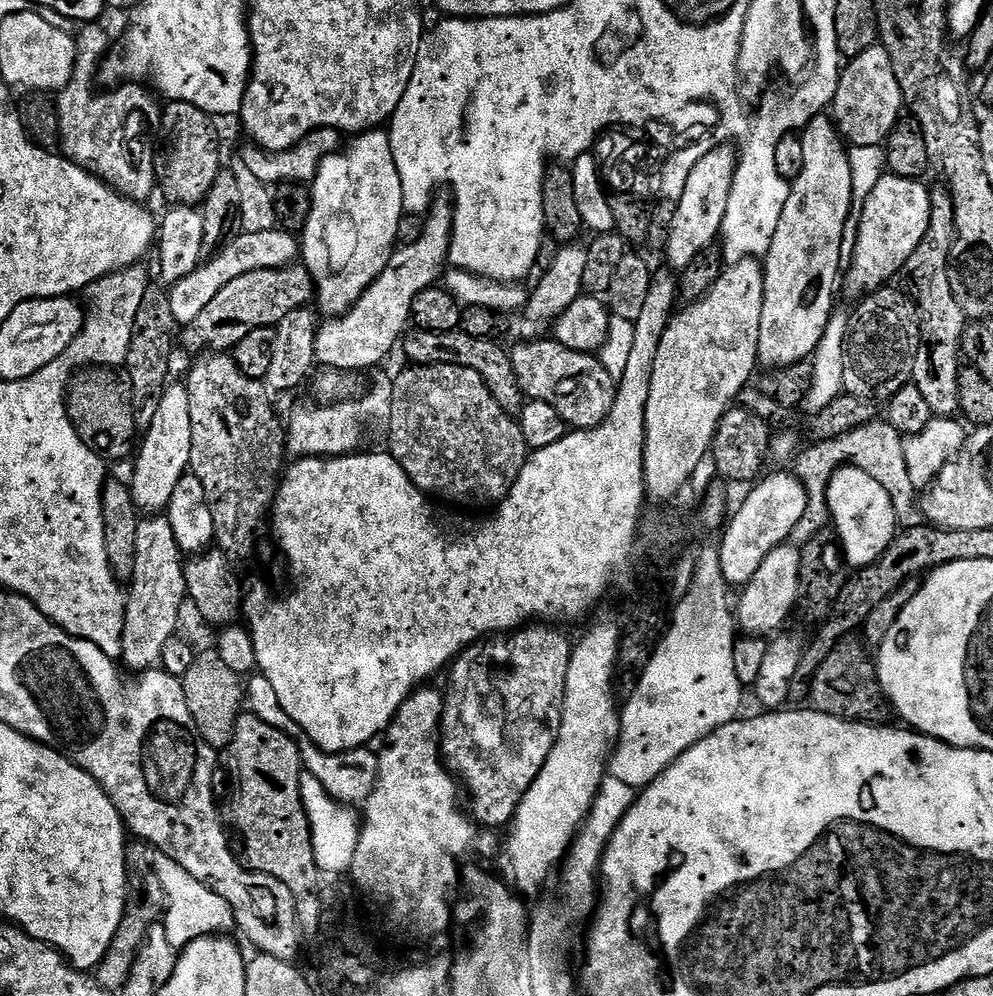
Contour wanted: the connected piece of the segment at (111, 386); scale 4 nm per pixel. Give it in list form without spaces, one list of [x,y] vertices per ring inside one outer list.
[[[89,366],[77,371],[68,385],[66,403],[74,430],[108,462],[120,460],[123,456],[131,457],[138,440],[135,415],[128,414],[120,424],[120,404],[116,401],[116,396],[127,397],[129,392],[129,385],[122,379],[119,371],[99,366]]]

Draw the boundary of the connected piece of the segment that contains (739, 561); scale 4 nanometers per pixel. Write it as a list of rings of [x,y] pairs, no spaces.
[[[791,471],[767,476],[751,489],[753,492],[741,502],[740,509],[731,513],[723,529],[724,537],[718,543],[722,574],[728,579],[729,585],[748,584],[750,578],[758,574],[762,562],[766,562],[766,554],[789,539],[794,526],[801,521],[802,514],[806,511],[807,492],[797,476]]]

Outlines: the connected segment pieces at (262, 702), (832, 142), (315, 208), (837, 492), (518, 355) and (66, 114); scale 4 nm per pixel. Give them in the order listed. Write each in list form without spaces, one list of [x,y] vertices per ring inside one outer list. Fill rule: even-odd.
[[[253,674],[246,680],[246,700],[250,705],[251,715],[262,718],[270,726],[282,730],[286,735],[296,743],[300,751],[300,757],[304,763],[303,771],[309,772],[316,778],[325,790],[336,801],[343,805],[360,806],[367,801],[373,788],[376,787],[376,775],[378,774],[379,755],[371,747],[365,746],[355,748],[349,752],[327,752],[315,744],[313,740],[304,733],[302,726],[282,710],[278,702],[278,694],[274,694],[274,686],[263,674]],[[252,704],[252,708],[251,708]]]
[[[821,114],[802,129],[799,138],[802,142],[802,174],[791,181],[778,235],[780,284],[767,285],[766,314],[762,318],[758,334],[758,360],[768,370],[788,368],[799,360],[809,359],[815,353],[834,311],[832,299],[836,296],[836,279],[839,276],[841,279],[842,276],[839,255],[843,232],[854,216],[849,149],[839,129],[827,115]]]
[[[361,132],[353,135],[351,140],[352,145],[348,149],[337,150],[320,163],[316,178],[310,184],[312,209],[302,233],[302,263],[312,275],[314,304],[328,318],[344,315],[359,302],[382,270],[386,270],[398,244],[396,235],[400,232],[400,219],[406,216],[402,202],[402,178],[398,178],[398,166],[394,166],[388,132]]]
[[[853,466],[837,469],[828,486],[828,506],[831,512],[831,527],[840,537],[845,561],[853,569],[859,570],[867,564],[873,564],[898,535],[898,508],[893,503],[892,494],[881,483],[870,478],[865,470]]]
[[[555,338],[523,343],[516,349],[513,347],[510,352],[521,393],[528,400],[550,402],[550,406],[562,414],[569,429],[597,428],[610,414],[616,397],[617,381],[612,380],[603,362],[587,352],[570,350]]]
[[[93,22],[87,26],[81,27],[79,29],[78,35],[75,37],[76,42],[76,65],[74,66],[74,74],[70,78],[70,82],[65,88],[61,88],[58,93],[58,107],[60,110],[60,143],[59,147],[62,149],[63,155],[76,163],[79,168],[84,168],[87,172],[91,172],[92,175],[97,176],[99,180],[105,180],[115,192],[119,192],[120,195],[125,196],[128,200],[135,200],[137,202],[148,202],[148,199],[152,196],[152,191],[155,193],[158,188],[158,164],[152,161],[152,148],[148,145],[148,140],[144,137],[144,128],[140,125],[140,119],[143,116],[149,116],[150,119],[159,121],[162,116],[161,105],[156,105],[152,101],[153,93],[147,92],[144,89],[145,85],[140,82],[125,82],[115,90],[104,90],[108,92],[99,92],[96,89],[96,84],[98,85],[98,73],[100,70],[100,63],[104,61],[105,56],[108,54],[109,48],[112,47],[114,40],[113,37],[108,37],[108,32],[104,28],[99,28],[101,25],[99,23]]]

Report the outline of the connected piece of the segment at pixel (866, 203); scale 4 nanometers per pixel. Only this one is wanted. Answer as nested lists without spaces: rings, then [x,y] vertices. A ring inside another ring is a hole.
[[[885,174],[871,190],[869,196],[863,200],[861,210],[858,212],[857,245],[854,246],[852,262],[846,268],[846,280],[848,276],[848,292],[855,298],[863,297],[865,294],[871,294],[878,288],[885,287],[889,282],[903,273],[906,262],[914,250],[918,250],[918,242],[926,234],[930,226],[930,210],[932,209],[932,193],[929,185],[924,185],[920,180],[911,180],[910,178],[898,178],[891,174]]]

